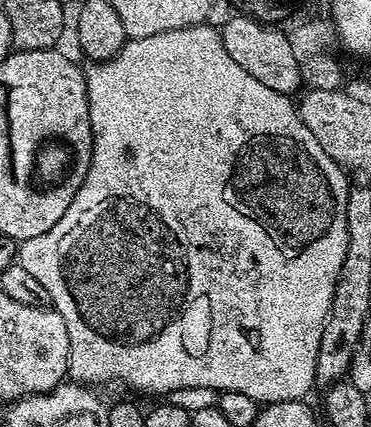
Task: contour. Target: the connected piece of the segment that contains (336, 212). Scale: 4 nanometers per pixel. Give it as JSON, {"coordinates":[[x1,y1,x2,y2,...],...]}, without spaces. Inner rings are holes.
{"coordinates":[[207,23,196,24,192,28,183,28,182,30,170,30,162,34,154,34,150,38,129,39,122,46,122,50,114,58,103,62,96,62,87,69,84,81,88,91,88,105,90,106,90,126,92,127,92,161,90,170,78,190,74,194,74,202,70,202,70,207,66,209,66,214,46,230,38,238,30,238,23,241,18,248,18,262,26,266,33,278,38,278,42,286,46,286,51,307,55,308,58,314,62,314,62,322,66,322,66,334,70,338,70,350,68,351,68,376,75,383,85,386,100,386,107,380,125,380,132,388,137,388,140,392,164,392,170,394,174,390,183,388,193,388,202,386,203,388,214,388,217,393,237,392,238,394,250,394,261,405,273,404,274,402,286,402,287,400,304,400,307,392,311,390,312,384,317,383,316,378,316,359,318,358,318,346,322,338,324,323,328,317,328,311,334,298,334,286,338,274,342,270,342,258,346,258,346,246,348,245,347,236,347,198,350,189,345,169,340,168,318,146,314,134,302,122,297,105,289,97,283,96,278,90,270,90,270,86,262,86,254,74,246,74,234,58,226,52,226,46,222,46,222,38,219,31,214,27,208,28]]}

